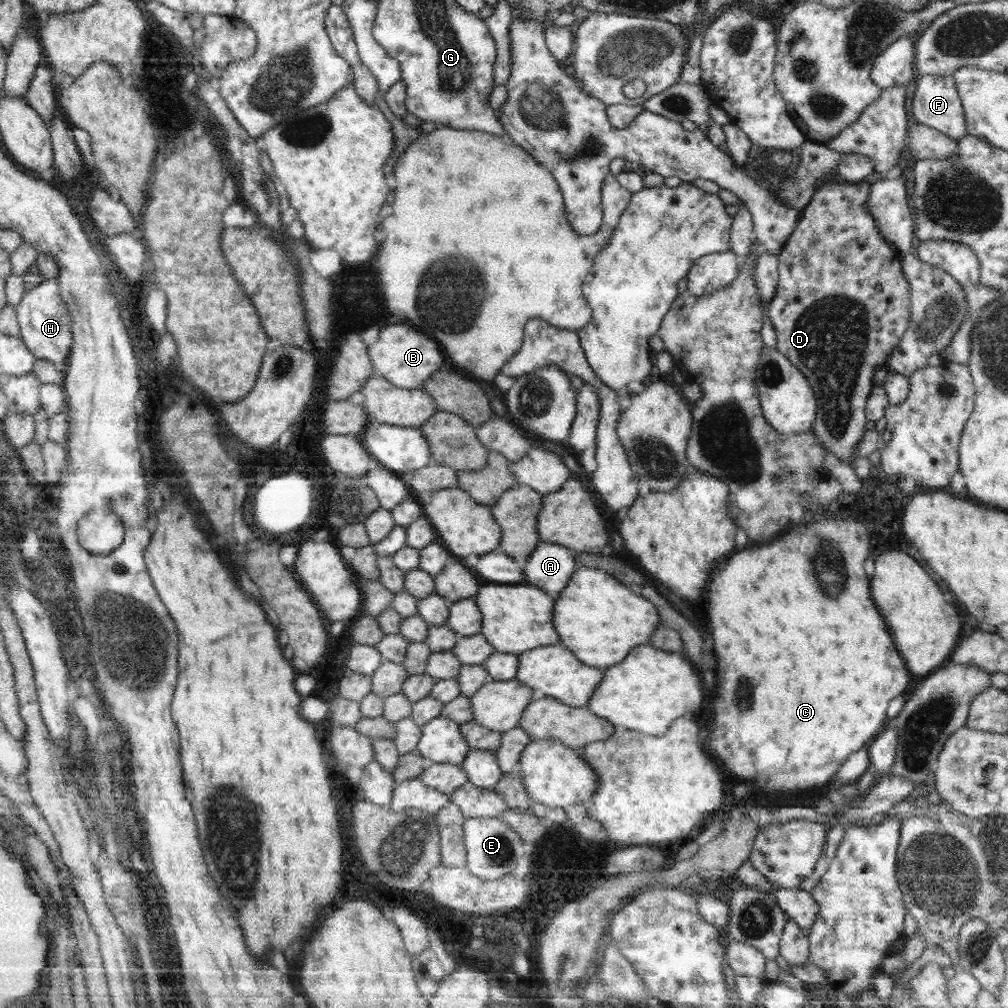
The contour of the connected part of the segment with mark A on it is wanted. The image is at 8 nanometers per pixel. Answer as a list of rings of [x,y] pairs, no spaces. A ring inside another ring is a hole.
[[[540,541],[522,568],[525,576],[523,584],[538,588],[555,600],[560,596],[560,592],[564,592],[564,588],[568,586],[568,579],[572,576],[575,568],[574,553],[569,548]]]

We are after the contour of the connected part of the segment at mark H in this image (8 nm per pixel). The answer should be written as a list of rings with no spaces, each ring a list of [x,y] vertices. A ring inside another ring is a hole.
[[[58,278],[43,279],[40,285],[26,291],[15,309],[19,322],[19,336],[28,347],[28,350],[37,359],[48,360],[61,369],[65,369],[70,357],[73,340],[71,316],[67,304],[60,296]]]

